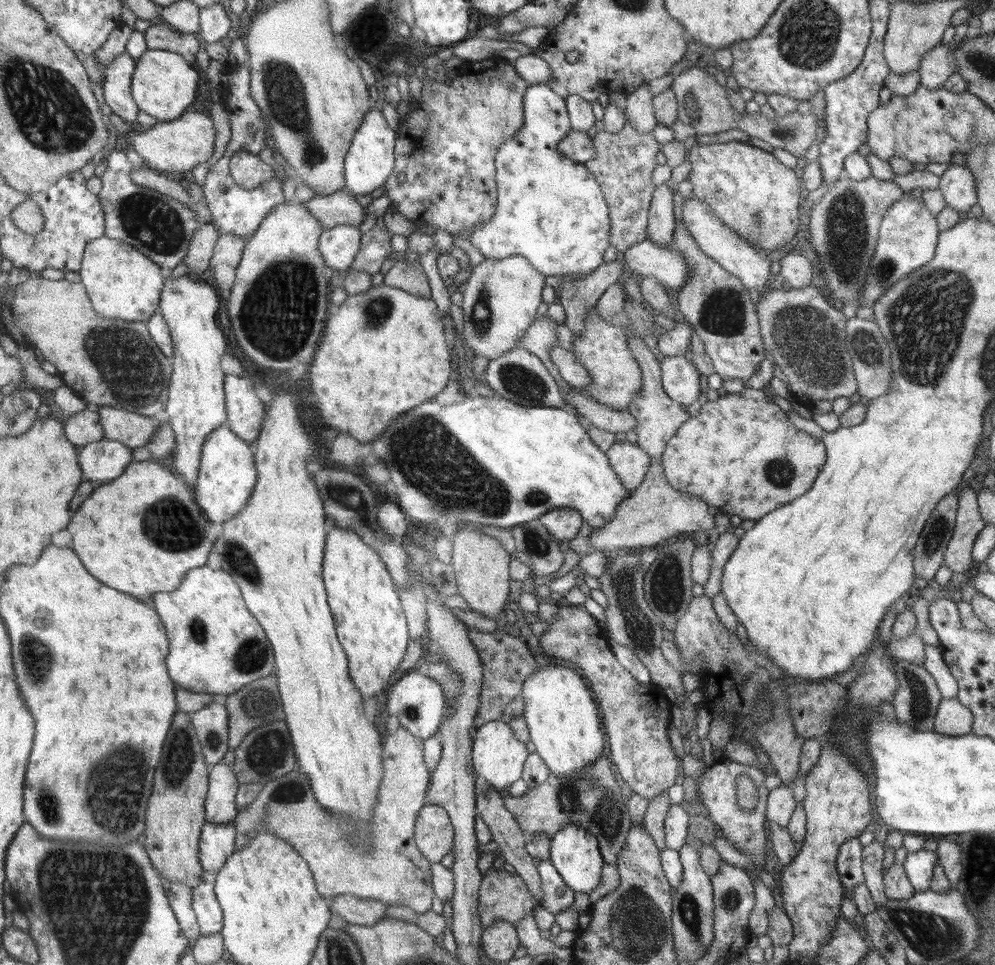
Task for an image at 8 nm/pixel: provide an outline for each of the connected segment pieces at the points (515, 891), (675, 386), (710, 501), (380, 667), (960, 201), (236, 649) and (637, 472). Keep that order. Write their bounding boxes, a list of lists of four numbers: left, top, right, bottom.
[[478,867,537,930],[661,355,700,405],[662,386,826,521],[323,525,411,700],[938,161,978,216],[153,565,275,697],[605,440,650,496]]

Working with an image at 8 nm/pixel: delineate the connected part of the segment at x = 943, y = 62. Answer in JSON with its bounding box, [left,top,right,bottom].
[918,45,953,90]

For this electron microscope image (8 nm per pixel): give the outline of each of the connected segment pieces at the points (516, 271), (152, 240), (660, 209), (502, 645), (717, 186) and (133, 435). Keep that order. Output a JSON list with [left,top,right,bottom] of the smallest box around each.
[[461,255,545,362],[97,149,199,268],[646,183,675,246],[468,627,539,729],[688,142,800,254],[97,406,165,449]]

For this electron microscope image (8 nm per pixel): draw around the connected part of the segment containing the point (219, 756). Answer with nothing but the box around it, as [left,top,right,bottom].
[190,699,229,767]

